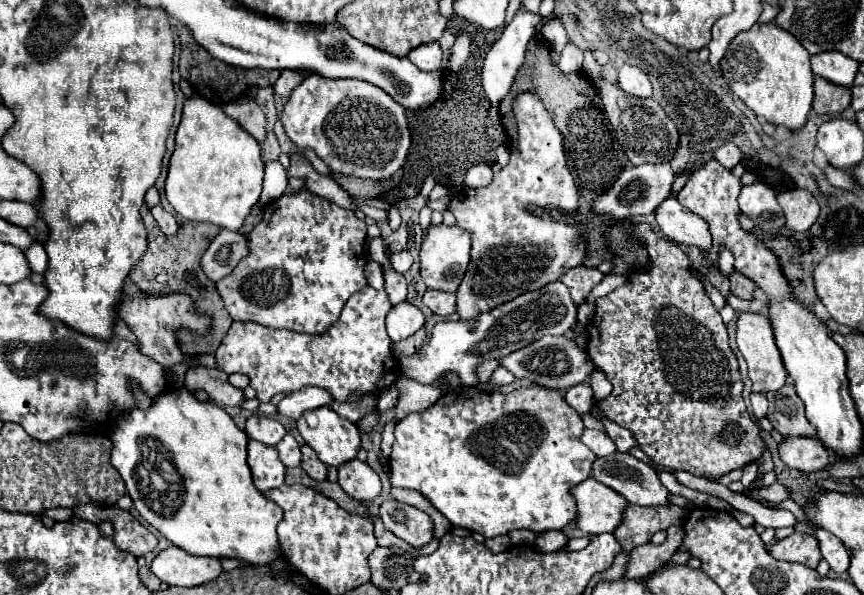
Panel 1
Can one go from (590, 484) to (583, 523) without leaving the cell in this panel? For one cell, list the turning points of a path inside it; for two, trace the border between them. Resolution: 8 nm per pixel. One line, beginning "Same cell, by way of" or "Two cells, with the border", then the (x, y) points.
Same cell, by way of (587, 504)

